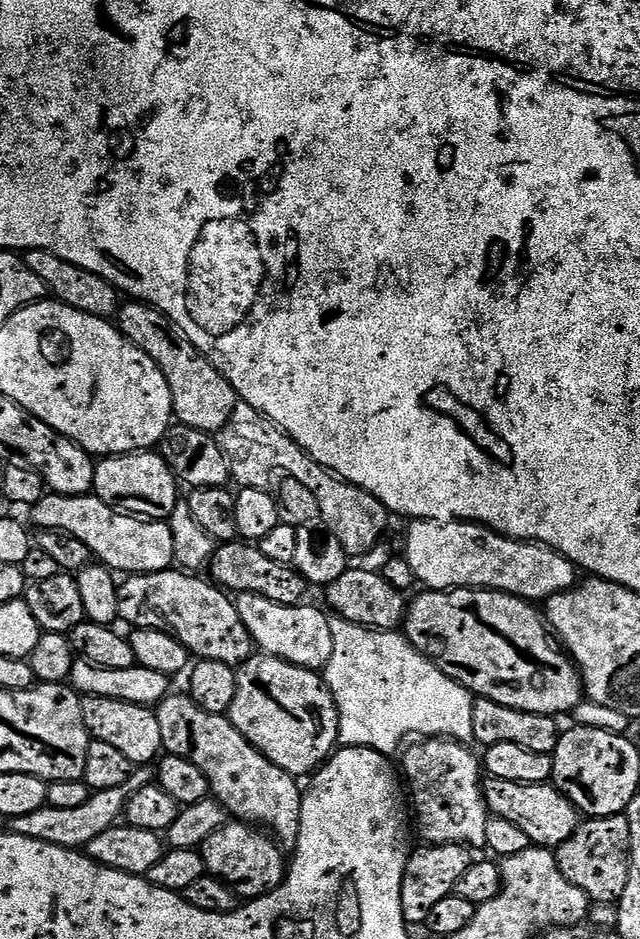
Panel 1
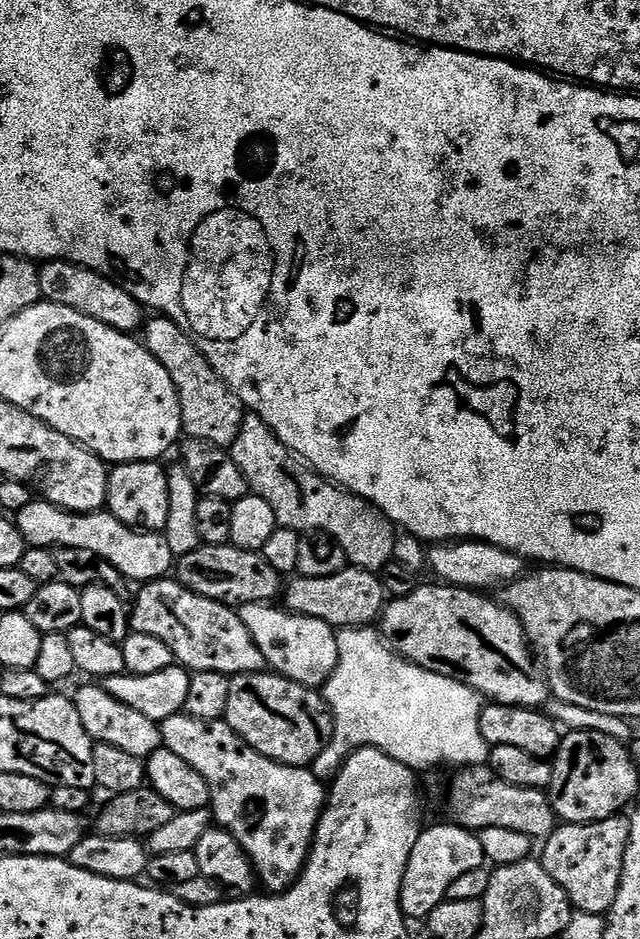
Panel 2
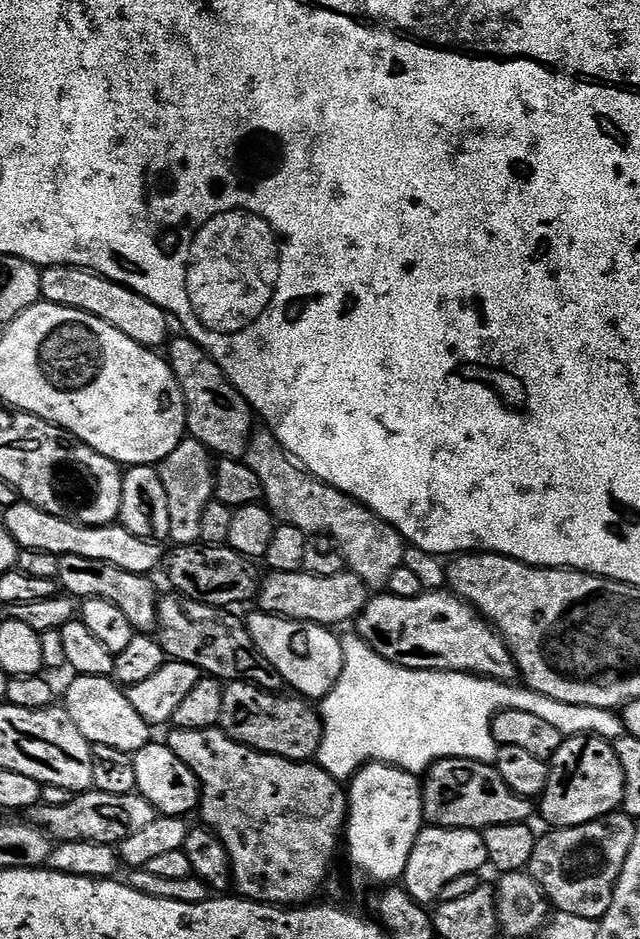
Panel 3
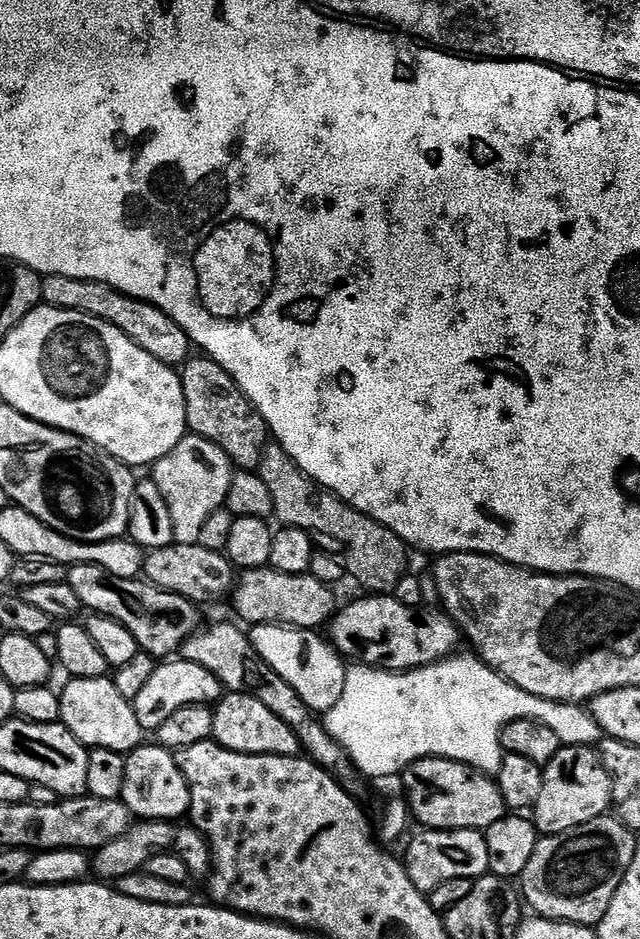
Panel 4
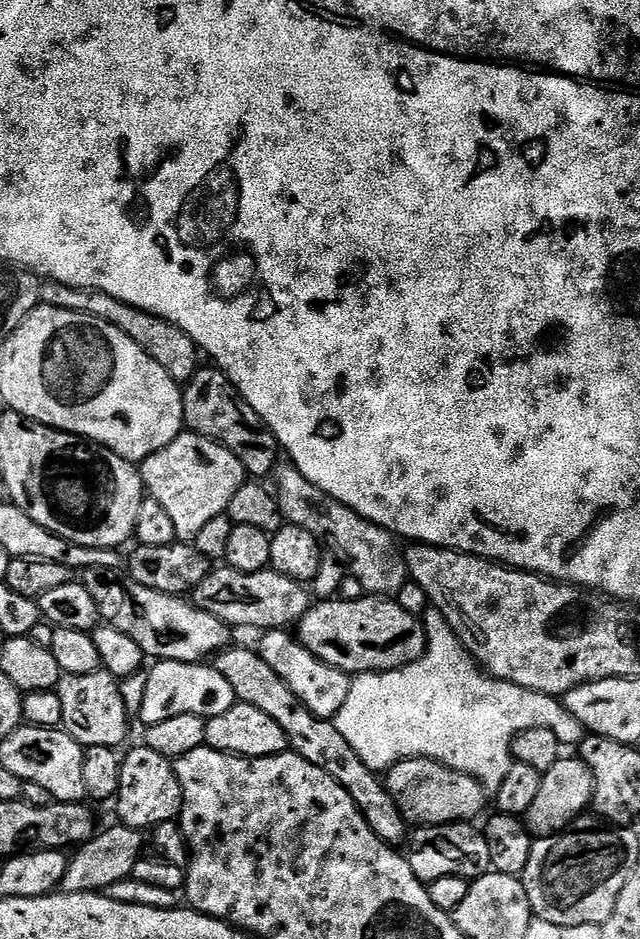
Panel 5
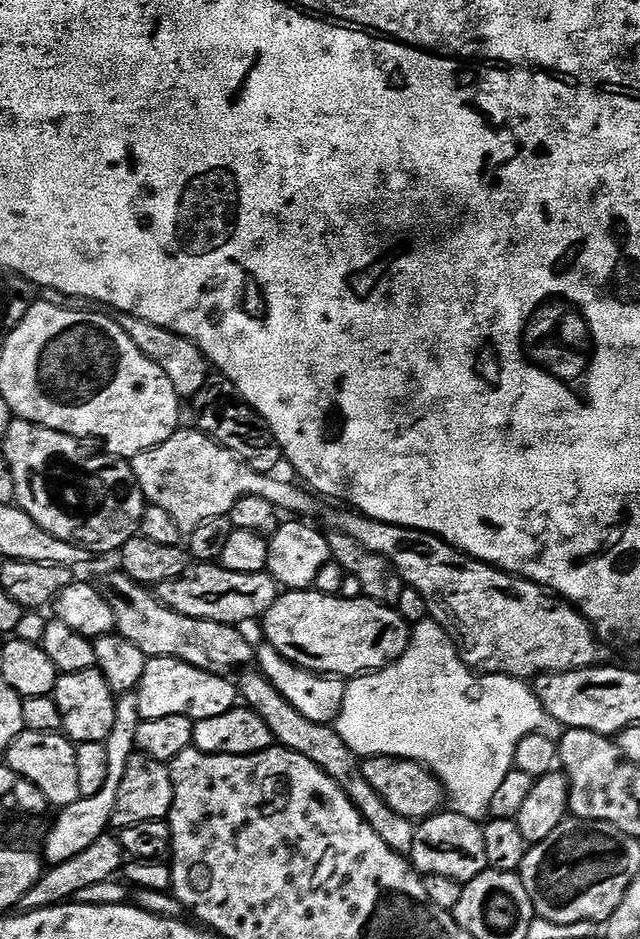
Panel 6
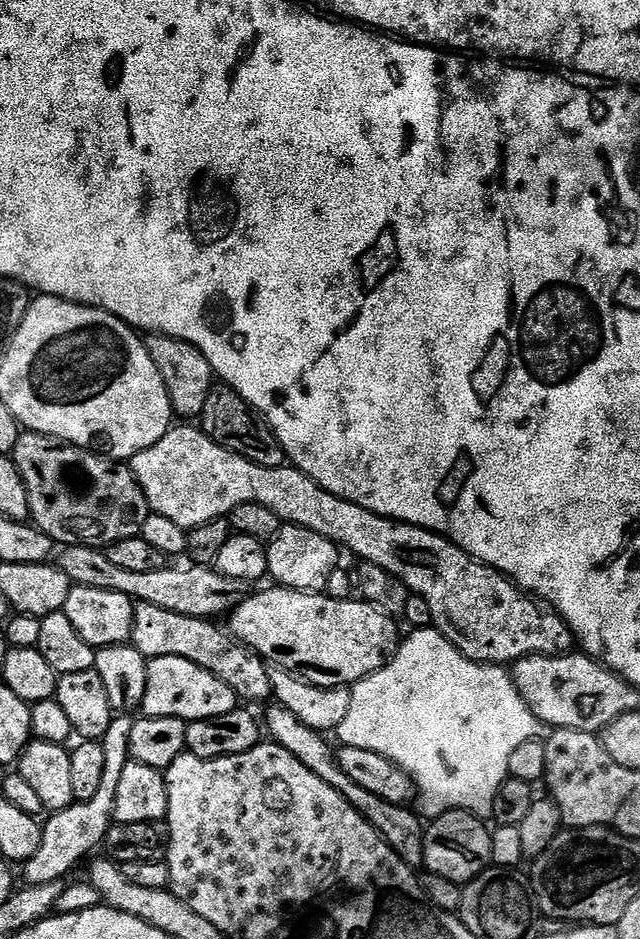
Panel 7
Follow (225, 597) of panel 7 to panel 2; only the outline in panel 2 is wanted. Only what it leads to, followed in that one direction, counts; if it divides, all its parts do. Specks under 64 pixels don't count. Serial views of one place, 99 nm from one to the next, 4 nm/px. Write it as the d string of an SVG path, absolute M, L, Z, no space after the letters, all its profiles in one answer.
M349 566L338 574L330 574L326 578L297 575L292 579L287 581L282 593L282 604L287 611L296 616L318 618L339 630L375 625L380 619L380 613L384 611L386 603L384 584L375 572Z

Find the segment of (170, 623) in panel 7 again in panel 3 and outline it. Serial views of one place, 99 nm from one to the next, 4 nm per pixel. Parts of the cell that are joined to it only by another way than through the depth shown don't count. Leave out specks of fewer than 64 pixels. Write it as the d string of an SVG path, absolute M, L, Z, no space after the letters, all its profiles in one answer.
M62 556L58 562L56 575L59 587L67 595L83 602L90 598L106 598L106 602L114 602L122 614L126 614L130 626L137 633L148 634L156 628L156 606L158 591L151 584L148 576L130 574L126 570L118 570L110 562L98 562L94 558L78 558L77 556Z

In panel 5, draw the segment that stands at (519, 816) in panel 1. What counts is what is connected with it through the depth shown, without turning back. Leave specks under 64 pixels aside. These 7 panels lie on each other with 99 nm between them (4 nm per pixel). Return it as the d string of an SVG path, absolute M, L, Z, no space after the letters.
M413 756L411 760L399 760L387 769L383 782L394 798L398 810L412 826L433 828L443 824L462 824L475 821L475 816L484 808L484 787L473 776L462 774L436 760Z

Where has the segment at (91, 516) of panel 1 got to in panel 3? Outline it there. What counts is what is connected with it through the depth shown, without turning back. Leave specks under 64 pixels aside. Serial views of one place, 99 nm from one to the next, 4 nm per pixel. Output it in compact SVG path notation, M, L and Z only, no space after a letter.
M18 502L14 506L3 509L2 522L14 542L18 542L21 550L38 550L49 552L55 556L77 556L78 558L94 558L98 562L110 562L118 566L118 570L126 570L130 574L148 576L159 569L162 564L161 545L154 540L134 538L130 530L116 524L107 524L101 528L87 528L81 524L72 524L63 516L46 514L46 510L38 510L38 506Z

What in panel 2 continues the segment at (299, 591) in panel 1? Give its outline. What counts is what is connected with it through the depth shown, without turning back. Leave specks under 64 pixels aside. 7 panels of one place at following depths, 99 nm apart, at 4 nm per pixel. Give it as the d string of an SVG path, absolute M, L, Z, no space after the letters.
M231 543L201 544L175 561L174 576L188 591L229 606L272 604L281 599L286 587L285 577L266 562L263 552L242 550Z

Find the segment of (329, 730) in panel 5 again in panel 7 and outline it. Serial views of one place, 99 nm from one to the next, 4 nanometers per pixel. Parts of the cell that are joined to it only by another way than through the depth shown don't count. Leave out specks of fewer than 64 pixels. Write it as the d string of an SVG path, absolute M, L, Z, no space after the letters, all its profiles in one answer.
M273 703L271 707L272 709L262 716L262 720L266 725L267 735L268 732L272 735L269 737L274 743L290 750L290 754L294 754L294 758L298 758L298 762L302 762L306 770L318 774L318 778L322 778L326 786L334 786L334 790L338 790L338 794L342 794L342 798L346 798L346 802L350 802L350 806L354 806L354 810L358 810L358 814L362 814L362 818L366 818L366 822L374 826L376 833L388 843L390 850L398 854L398 858L402 858L402 862L406 862L414 870L419 869L424 862L426 831L421 817L411 807L391 804L378 798L378 794L370 794L370 790L362 790L358 782L353 782L351 778L346 778L346 774L342 774L342 766L338 766L336 752L328 745L329 737L325 733L310 730L306 722L298 722L297 716L290 714L290 710L286 710L280 704Z

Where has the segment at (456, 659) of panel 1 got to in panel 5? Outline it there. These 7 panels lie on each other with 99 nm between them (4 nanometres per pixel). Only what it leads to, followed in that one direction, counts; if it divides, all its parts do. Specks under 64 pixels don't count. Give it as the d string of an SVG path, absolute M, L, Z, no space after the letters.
M365 595L364 600L340 599L313 603L300 620L299 642L314 658L349 674L392 672L413 664L427 650L425 621L414 614L406 614L395 599L369 595Z

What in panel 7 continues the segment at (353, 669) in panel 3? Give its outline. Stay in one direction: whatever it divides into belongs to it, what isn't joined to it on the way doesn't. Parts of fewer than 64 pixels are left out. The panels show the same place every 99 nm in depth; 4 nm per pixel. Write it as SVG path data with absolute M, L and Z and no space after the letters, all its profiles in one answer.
M434 626L409 631L401 639L395 656L388 661L388 664L382 670L375 672L373 676L368 676L364 680L359 680L357 684L351 685L351 690L350 710L346 718L342 718L342 726L338 729L339 743L362 746L362 750L374 750L374 754L382 754L390 758L390 762L398 765L411 778L414 785L415 807L419 815L428 822L437 820L447 812L470 812L473 816L481 818L491 817L494 810L494 794L498 794L498 786L502 786L502 782L509 779L510 754L514 754L514 750L517 746L522 746L522 742L544 740L550 732L548 725L542 723L532 713L530 706L526 706L526 702L518 694L507 667L498 664L480 664L477 660L466 658Z

